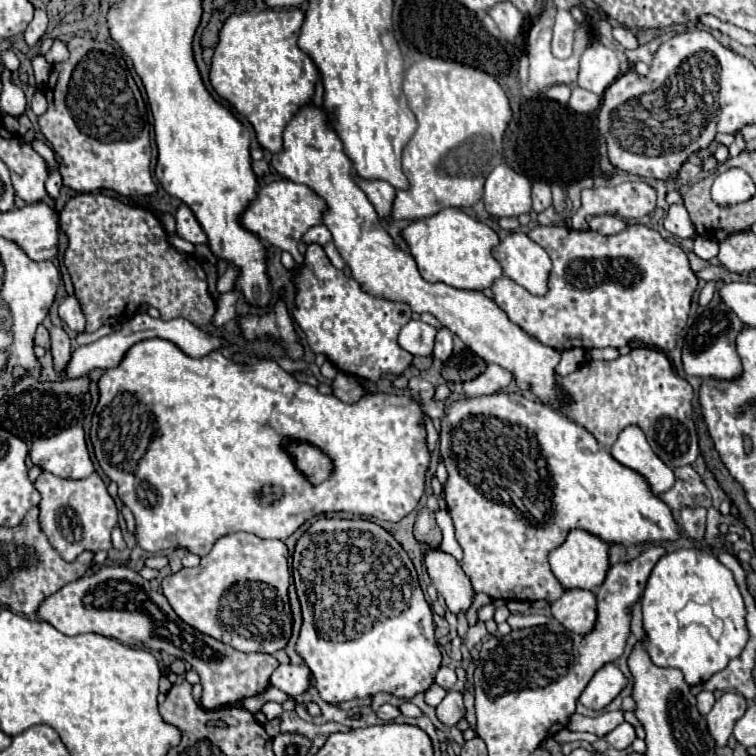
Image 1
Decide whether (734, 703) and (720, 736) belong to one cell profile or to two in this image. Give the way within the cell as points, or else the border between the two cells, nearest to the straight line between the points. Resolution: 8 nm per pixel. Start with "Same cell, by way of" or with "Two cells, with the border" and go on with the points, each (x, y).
Same cell, by way of (725, 712)

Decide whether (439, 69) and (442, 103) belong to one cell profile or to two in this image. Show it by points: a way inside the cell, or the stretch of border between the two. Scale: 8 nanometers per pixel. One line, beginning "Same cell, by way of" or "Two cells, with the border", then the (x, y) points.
Same cell, by way of (445, 104)

